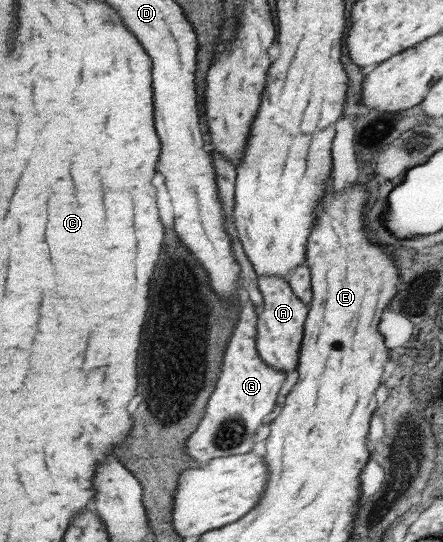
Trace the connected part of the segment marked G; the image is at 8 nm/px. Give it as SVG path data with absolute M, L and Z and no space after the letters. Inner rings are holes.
M248 300L240 311L239 321L227 345L224 365L213 397L208 401L205 417L189 439L189 452L205 465L218 457L249 453L267 432L266 422L279 414L283 406L281 391L287 381L285 371L269 367L258 349L257 323L259 310Z

